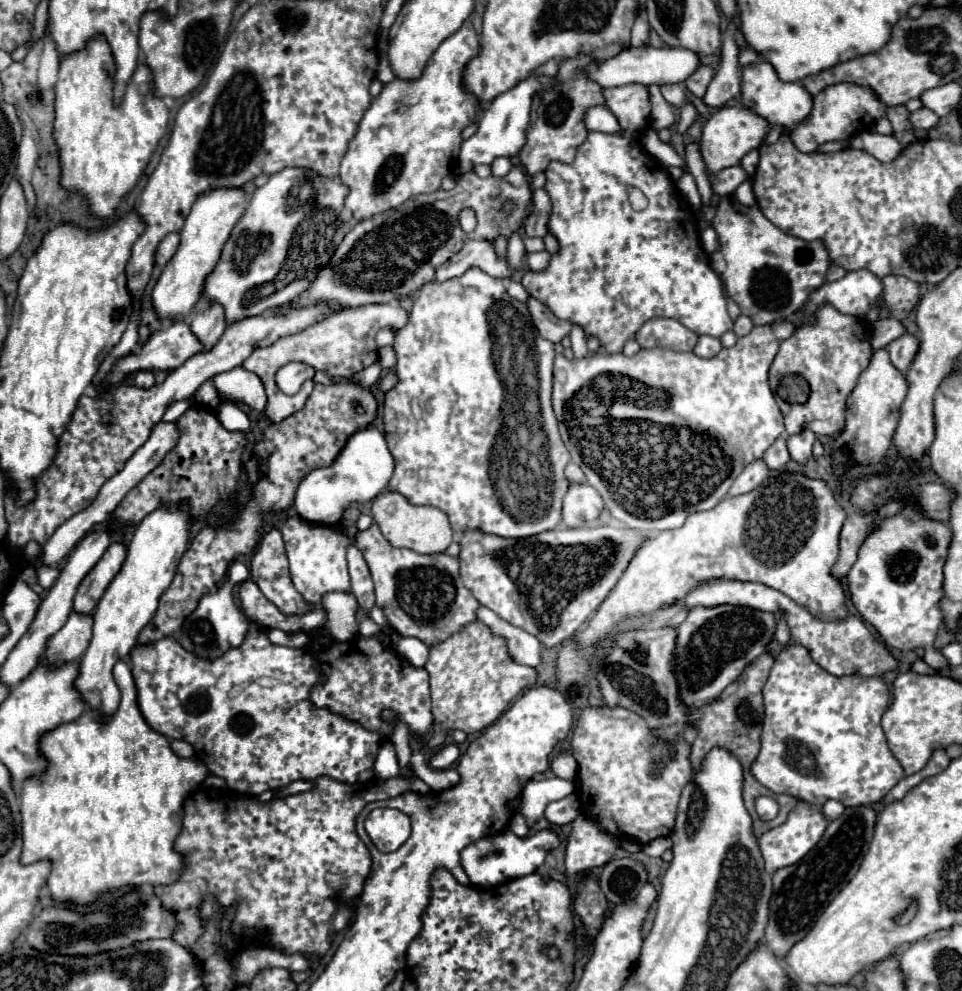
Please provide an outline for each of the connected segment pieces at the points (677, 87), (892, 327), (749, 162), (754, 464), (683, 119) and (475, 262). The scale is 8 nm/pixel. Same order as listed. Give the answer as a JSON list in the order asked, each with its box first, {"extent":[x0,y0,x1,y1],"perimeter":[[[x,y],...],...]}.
[{"extent":[660,84,684,108],"perimeter":[[[674,84],[674,86],[662,86],[660,88],[662,90],[662,96],[666,98],[666,102],[670,104],[670,106],[676,106],[676,108],[680,108],[682,104],[684,104],[684,86],[682,84]]]},{"extent":[872,318,906,350],"perimeter":[[[882,318],[882,320],[876,320],[874,322],[874,334],[872,334],[872,348],[878,350],[878,348],[884,348],[888,346],[892,340],[900,338],[902,334],[906,332],[906,328],[902,326],[900,320],[896,318]]]},{"extent":[741,149,759,176],"perimeter":[[[759,149],[752,150],[742,159],[741,166],[747,172],[748,175],[752,176],[755,174],[757,165],[759,162]]]},{"extent":[728,458,770,496],"perimeter":[[[762,458],[752,460],[752,462],[744,468],[744,472],[734,480],[734,484],[732,484],[728,496],[738,496],[738,494],[742,494],[742,492],[754,490],[756,486],[760,486],[760,484],[768,478],[768,472],[770,472],[770,470],[768,470],[768,466],[764,466],[764,460],[762,460]]]},{"extent":[678,104,698,134],"perimeter":[[[684,104],[680,108],[680,122],[678,122],[678,132],[684,134],[688,126],[692,126],[698,118],[698,112],[696,112],[696,106],[694,104]]]},{"extent":[434,240,512,282],"perimeter":[[[468,240],[460,252],[456,252],[448,262],[440,264],[434,274],[434,282],[444,282],[448,278],[458,278],[470,268],[480,268],[482,272],[496,276],[496,278],[508,278],[512,272],[508,270],[508,262],[500,260],[494,252],[494,246],[490,242],[480,240]]]}]

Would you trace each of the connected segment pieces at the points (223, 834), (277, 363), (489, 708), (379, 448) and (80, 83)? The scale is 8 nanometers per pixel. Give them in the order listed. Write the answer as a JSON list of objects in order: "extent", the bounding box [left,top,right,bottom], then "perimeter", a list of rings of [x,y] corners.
[{"extent":[154,776,432,958],"perimeter":[[[398,776],[388,780],[372,778],[364,786],[340,786],[340,790],[340,794],[328,794],[328,798],[318,798],[314,790],[308,790],[266,804],[260,804],[250,794],[222,792],[212,788],[196,790],[184,802],[184,824],[180,836],[174,842],[174,852],[182,854],[184,858],[184,870],[176,882],[154,886],[156,894],[178,920],[178,932],[174,934],[174,940],[188,948],[202,934],[204,922],[198,918],[198,904],[208,894],[212,894],[218,898],[224,910],[228,910],[232,902],[238,902],[238,912],[232,926],[236,936],[244,938],[242,930],[246,928],[258,938],[264,938],[270,948],[280,952],[302,952],[324,958],[336,932],[348,924],[372,866],[372,856],[356,834],[356,816],[368,802],[374,800],[388,800],[410,790],[420,794],[432,792],[432,788],[418,778],[408,782]]]},{"extent":[242,302,408,422],"perimeter":[[[400,302],[360,306],[360,308],[344,308],[340,312],[326,316],[324,320],[316,322],[314,326],[306,328],[300,334],[280,338],[278,342],[274,342],[272,346],[266,346],[266,348],[256,348],[242,366],[262,378],[264,388],[266,388],[266,396],[268,396],[264,414],[270,420],[280,422],[280,420],[284,420],[284,418],[288,418],[304,408],[304,402],[310,396],[310,386],[312,386],[312,384],[304,384],[296,396],[286,396],[284,392],[278,390],[278,386],[274,382],[274,374],[280,366],[284,366],[288,362],[304,362],[304,364],[312,366],[314,370],[326,372],[332,378],[348,378],[350,380],[356,372],[378,362],[378,346],[374,340],[376,332],[380,328],[386,328],[386,326],[404,328],[406,322],[408,322],[408,314],[400,306]]]},{"extent":[426,620,536,748],"perimeter":[[[474,620],[444,642],[430,648],[426,662],[430,674],[430,698],[434,730],[428,748],[444,746],[454,730],[476,734],[496,722],[512,700],[528,686],[536,684],[536,670],[516,664],[508,652],[506,638],[496,636],[484,622]]]},{"extent":[294,428,394,526],"perimeter":[[[376,428],[360,430],[350,436],[344,450],[330,468],[318,468],[300,482],[296,490],[294,508],[298,510],[298,516],[304,518],[304,522],[336,526],[350,504],[370,502],[378,494],[382,494],[388,486],[388,480],[392,478],[392,472],[394,460],[386,446],[384,436]]]},{"extent":[54,34,168,218],"perimeter":[[[102,34],[90,38],[82,50],[64,54],[60,60],[58,82],[56,82],[56,122],[54,138],[60,148],[60,166],[62,166],[62,186],[78,190],[88,198],[90,208],[100,218],[114,214],[118,202],[134,188],[142,170],[146,168],[156,144],[168,130],[168,108],[162,98],[154,96],[154,78],[150,68],[140,62],[134,76],[130,78],[124,98],[120,104],[114,104],[114,58],[112,50]]]}]

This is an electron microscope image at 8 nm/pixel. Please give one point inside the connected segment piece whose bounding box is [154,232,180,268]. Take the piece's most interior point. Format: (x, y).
(166, 248)

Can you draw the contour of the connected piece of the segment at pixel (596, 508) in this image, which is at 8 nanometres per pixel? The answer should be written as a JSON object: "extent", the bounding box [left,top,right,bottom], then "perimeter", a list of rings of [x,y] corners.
{"extent":[562,484,604,528],"perimeter":[[[570,484],[564,496],[562,522],[568,528],[578,528],[594,522],[604,510],[600,494],[590,484]]]}

